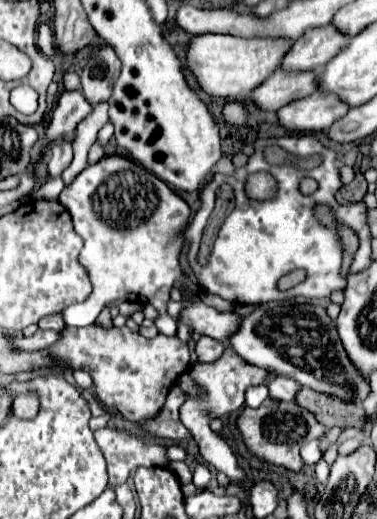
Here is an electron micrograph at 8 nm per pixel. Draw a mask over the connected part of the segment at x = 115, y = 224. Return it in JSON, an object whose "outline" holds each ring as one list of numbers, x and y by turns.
{"outline":[[117,154,89,164,73,184,61,192,59,202,71,214,75,232,83,238,79,260,93,284,93,292,85,302,63,310,65,324,95,324,107,304,127,300,127,296,139,296,155,306,157,330,175,334,177,322,167,314,167,304,175,280,183,274,179,258,183,246,181,234,191,216,187,202,135,160]]}

